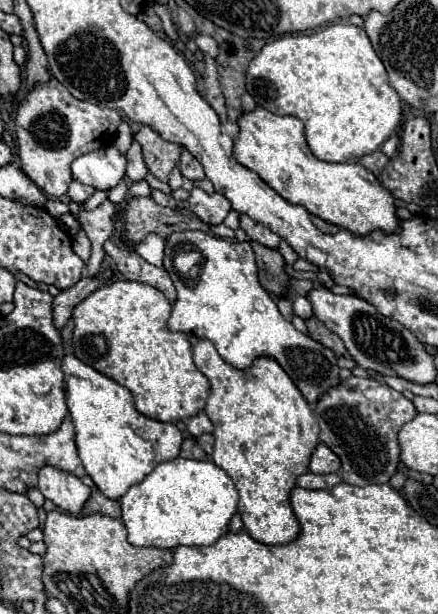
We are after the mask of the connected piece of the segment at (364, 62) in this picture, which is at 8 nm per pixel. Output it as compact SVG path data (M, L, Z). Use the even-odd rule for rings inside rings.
M329 24L313 34L283 36L265 44L247 68L247 92L257 106L279 116L299 118L305 124L311 152L325 162L347 162L349 158L361 158L379 150L401 122L401 98L389 86L387 70L375 54L365 30L353 24Z

